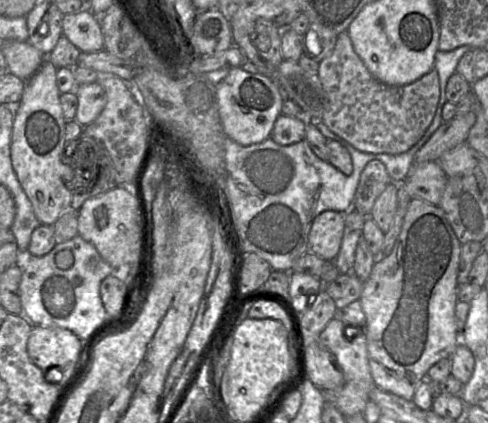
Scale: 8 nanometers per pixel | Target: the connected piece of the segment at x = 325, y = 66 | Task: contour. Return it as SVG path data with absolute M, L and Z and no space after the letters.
M347 31L337 35L333 51L319 62L318 77L325 93L323 122L333 133L366 153L401 154L412 148L433 121L440 97L439 76L435 68L420 79L402 86L387 85L377 80L355 53Z

